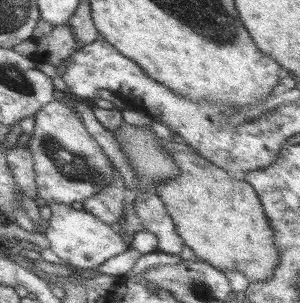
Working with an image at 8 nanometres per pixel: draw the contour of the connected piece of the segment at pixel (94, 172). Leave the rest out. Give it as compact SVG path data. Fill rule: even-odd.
M54 99L41 107L34 117L35 132L28 145L33 156L39 202L70 206L75 202L83 203L103 191L109 179L113 179L112 164L76 111Z

